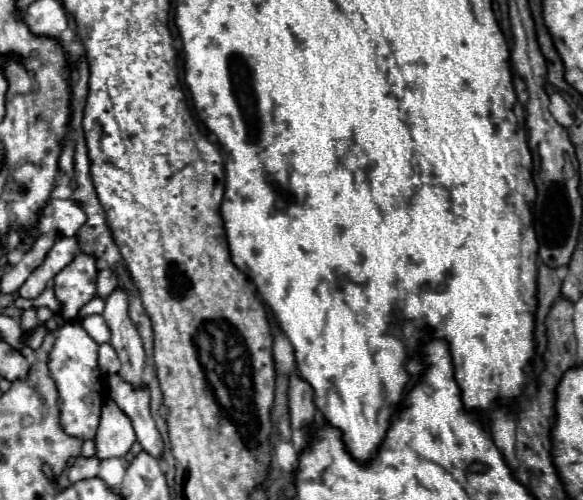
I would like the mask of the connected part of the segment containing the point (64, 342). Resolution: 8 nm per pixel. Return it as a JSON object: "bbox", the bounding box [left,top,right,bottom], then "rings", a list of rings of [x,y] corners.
{"bbox":[48,321,106,441],"rings":[[[68,321],[56,331],[56,343],[48,359],[50,375],[60,395],[60,427],[64,433],[82,441],[94,439],[106,401],[106,381],[98,369],[98,343],[84,331],[78,321]]]}

